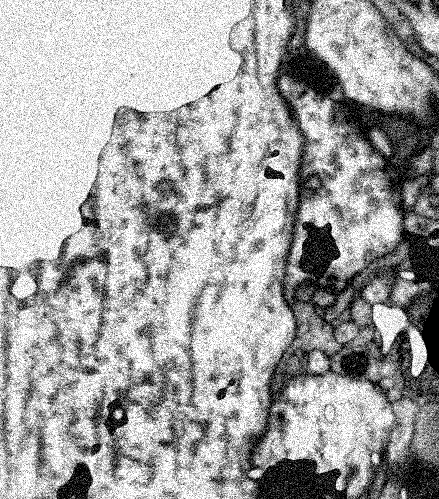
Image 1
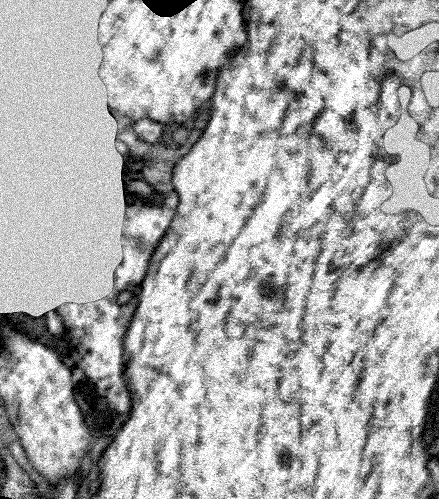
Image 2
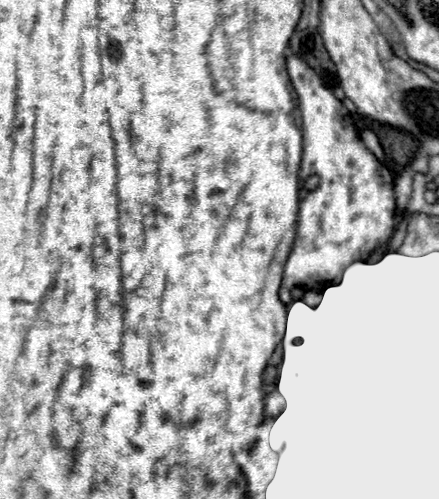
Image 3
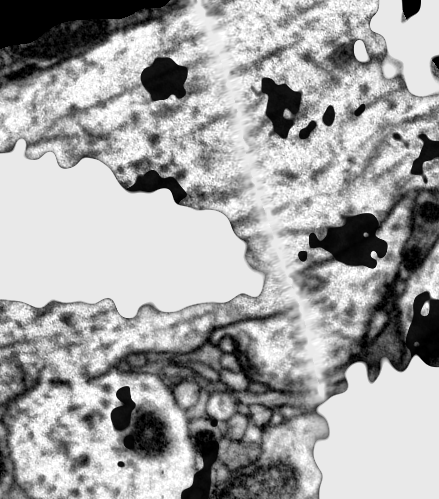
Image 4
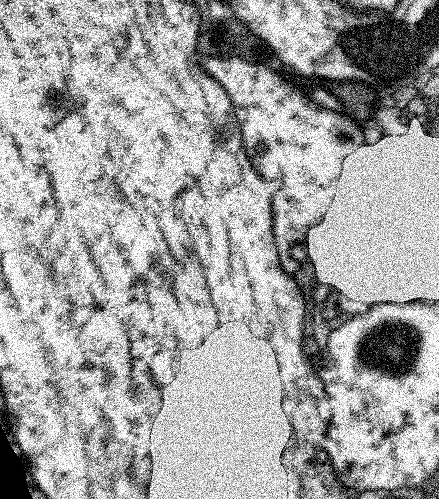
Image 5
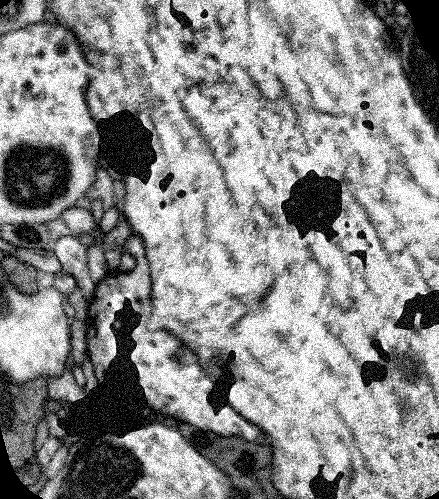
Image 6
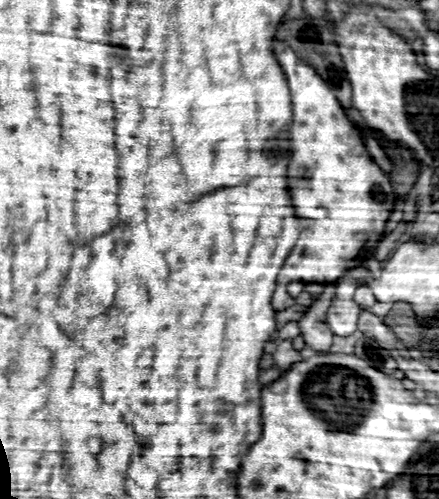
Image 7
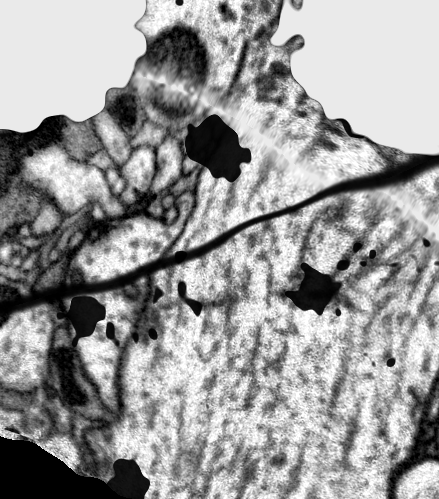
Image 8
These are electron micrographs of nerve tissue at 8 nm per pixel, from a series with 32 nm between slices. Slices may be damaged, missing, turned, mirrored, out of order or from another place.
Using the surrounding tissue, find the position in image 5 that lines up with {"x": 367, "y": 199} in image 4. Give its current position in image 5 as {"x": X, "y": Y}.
{"x": 196, "y": 96}

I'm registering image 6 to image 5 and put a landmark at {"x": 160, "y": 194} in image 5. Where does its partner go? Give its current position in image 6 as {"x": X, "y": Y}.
{"x": 288, "y": 283}

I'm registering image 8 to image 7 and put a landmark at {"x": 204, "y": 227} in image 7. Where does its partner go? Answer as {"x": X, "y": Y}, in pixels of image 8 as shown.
{"x": 221, "y": 269}

